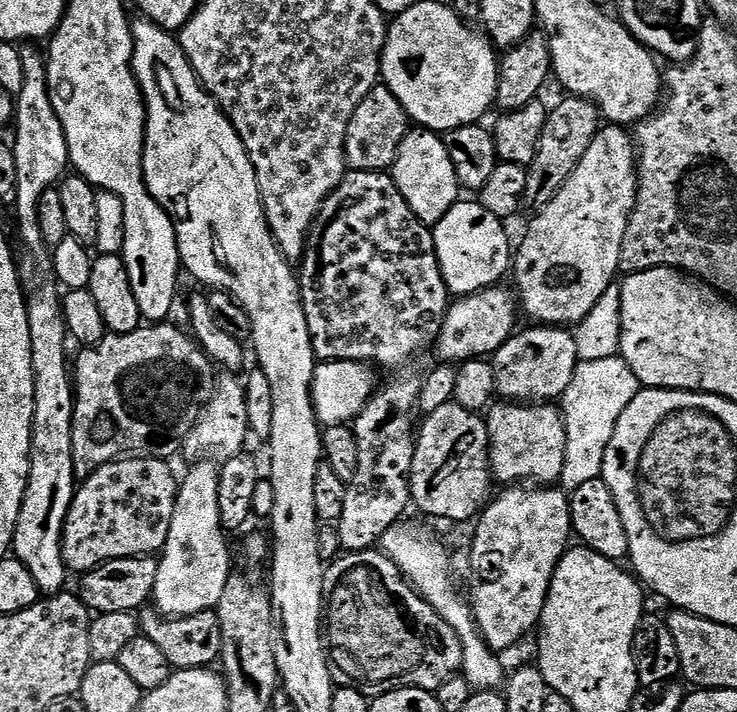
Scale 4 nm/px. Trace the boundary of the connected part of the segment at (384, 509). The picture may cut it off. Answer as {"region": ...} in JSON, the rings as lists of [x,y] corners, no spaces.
{"region":[[[396,376],[393,380],[386,381],[385,384],[383,381],[382,387],[373,392],[372,399],[356,415],[351,425],[354,438],[358,442],[358,470],[354,478],[348,481],[346,507],[342,510],[342,518],[338,525],[340,546],[345,553],[355,554],[375,549],[380,543],[382,534],[386,534],[390,526],[397,524],[403,517],[400,515],[412,504],[412,463],[416,449],[412,415],[417,415],[418,412],[420,385],[421,381],[415,380],[412,376]]]}

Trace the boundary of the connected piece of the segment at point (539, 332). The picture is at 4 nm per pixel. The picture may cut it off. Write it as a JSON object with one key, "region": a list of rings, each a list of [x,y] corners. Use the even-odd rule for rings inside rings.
{"region":[[[564,326],[528,327],[532,328],[517,331],[491,357],[497,393],[508,402],[559,401],[578,363],[575,335]]]}

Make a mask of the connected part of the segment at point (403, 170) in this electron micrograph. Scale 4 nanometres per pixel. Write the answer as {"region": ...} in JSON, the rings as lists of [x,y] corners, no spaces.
{"region":[[[419,126],[413,127],[402,138],[390,175],[402,198],[406,198],[406,206],[410,206],[416,217],[429,226],[442,222],[462,196],[458,174],[454,174],[454,162],[450,162],[450,154],[446,154],[443,139]]]}

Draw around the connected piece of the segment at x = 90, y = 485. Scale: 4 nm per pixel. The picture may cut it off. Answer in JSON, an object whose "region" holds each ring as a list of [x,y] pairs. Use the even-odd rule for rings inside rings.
{"region":[[[134,456],[115,460],[90,474],[77,487],[70,510],[64,519],[62,558],[69,573],[83,574],[94,570],[108,560],[121,560],[127,556],[150,556],[159,553],[170,534],[170,522],[174,518],[178,476],[172,473],[168,460],[156,460],[153,456]]]}

